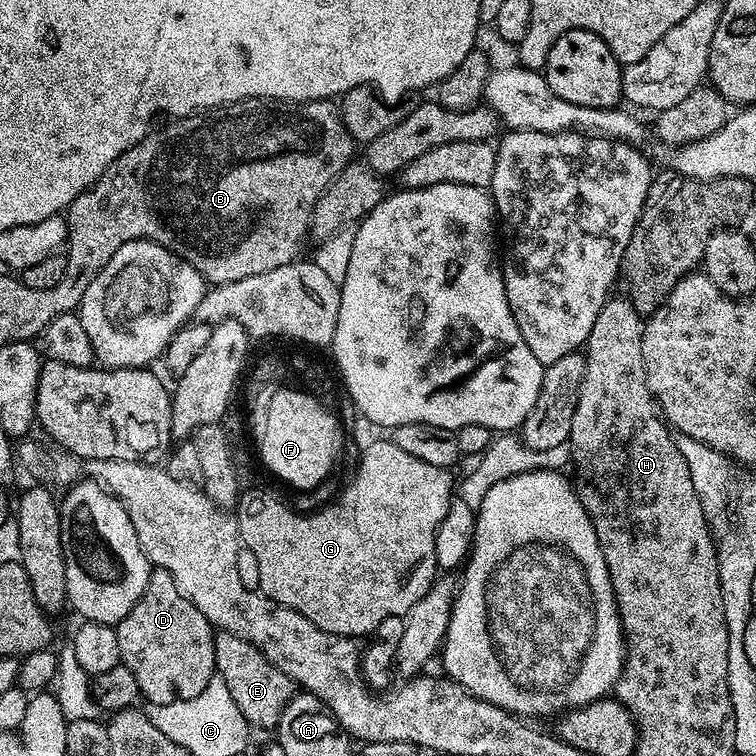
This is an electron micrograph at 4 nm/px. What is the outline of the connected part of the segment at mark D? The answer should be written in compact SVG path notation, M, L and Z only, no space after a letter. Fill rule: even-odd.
M156 568L149 575L148 585L139 602L115 625L118 634L118 650L120 663L126 665L130 674L134 674L135 681L140 687L140 695L149 705L173 704L179 700L198 698L202 690L210 682L210 678L217 675L216 659L216 632L214 625L204 617L202 610L194 606L178 590L178 586L166 570Z

